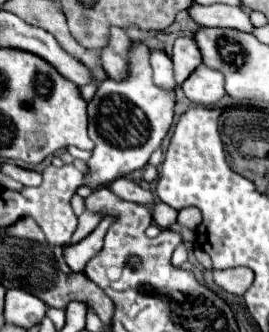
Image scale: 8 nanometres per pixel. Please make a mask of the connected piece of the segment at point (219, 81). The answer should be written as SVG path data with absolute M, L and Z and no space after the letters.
M200 64L188 76L188 80L182 84L182 90L192 102L204 104L204 106L214 106L226 94L224 92L224 76L222 76L222 72Z

